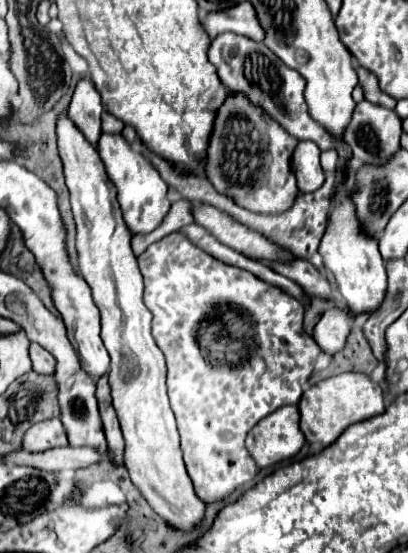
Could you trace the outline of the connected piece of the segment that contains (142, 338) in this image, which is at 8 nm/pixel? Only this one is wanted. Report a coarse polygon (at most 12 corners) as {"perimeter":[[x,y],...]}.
{"perimeter":[[63,113],[79,271],[101,311],[125,467],[177,531],[205,517],[99,153]]}

